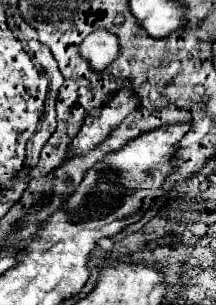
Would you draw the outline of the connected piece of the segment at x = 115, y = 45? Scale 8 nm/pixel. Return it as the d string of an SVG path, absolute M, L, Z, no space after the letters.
M95 30L81 44L81 56L87 58L95 70L107 68L119 56L119 40L107 30Z

